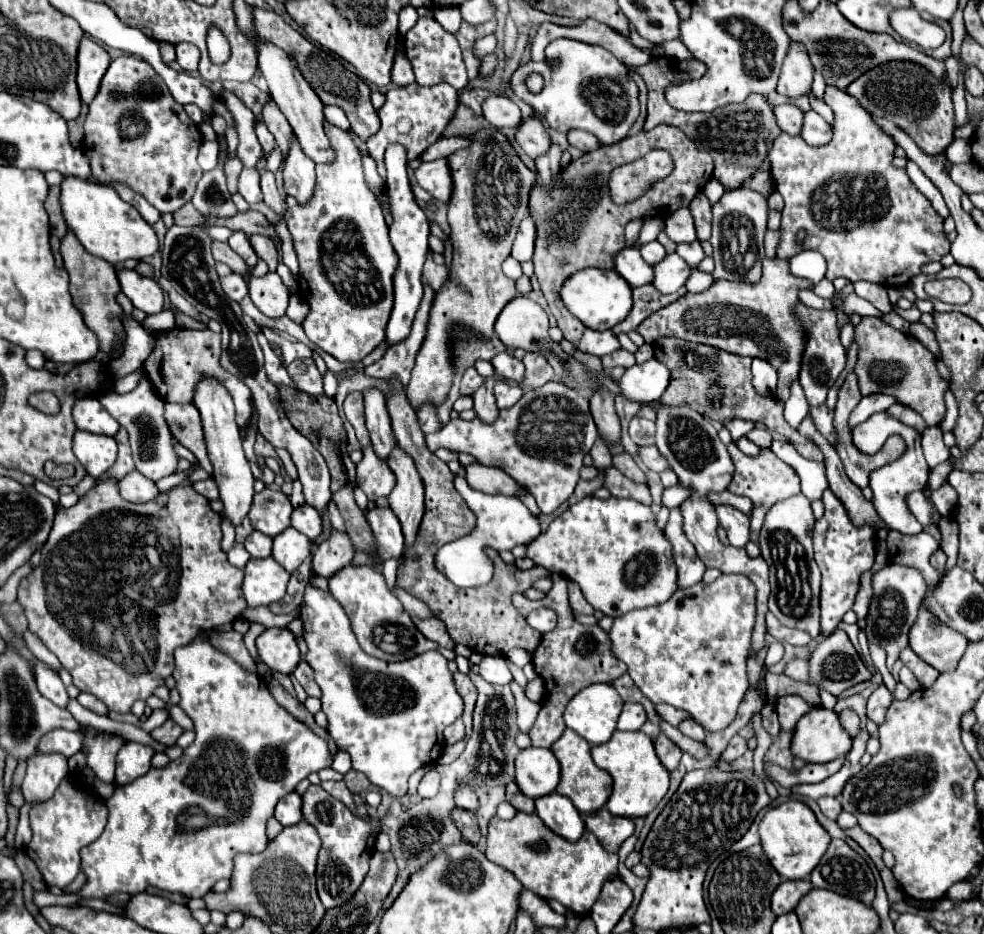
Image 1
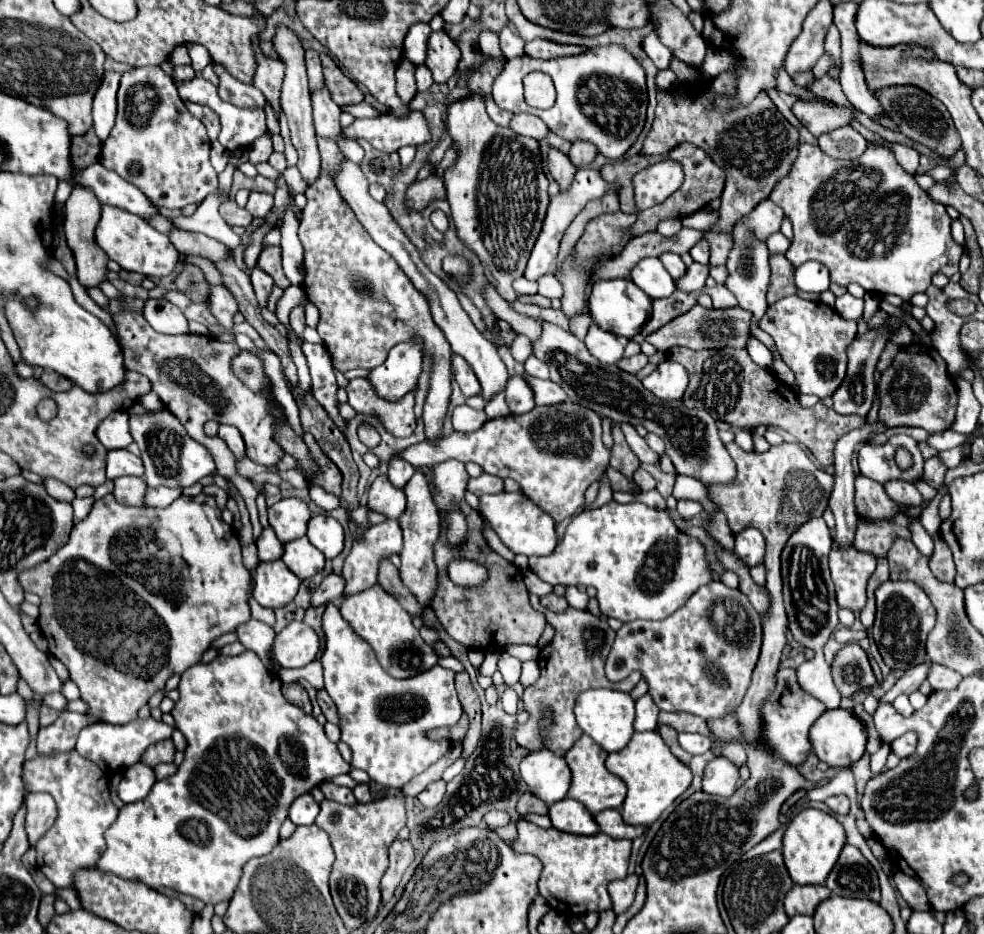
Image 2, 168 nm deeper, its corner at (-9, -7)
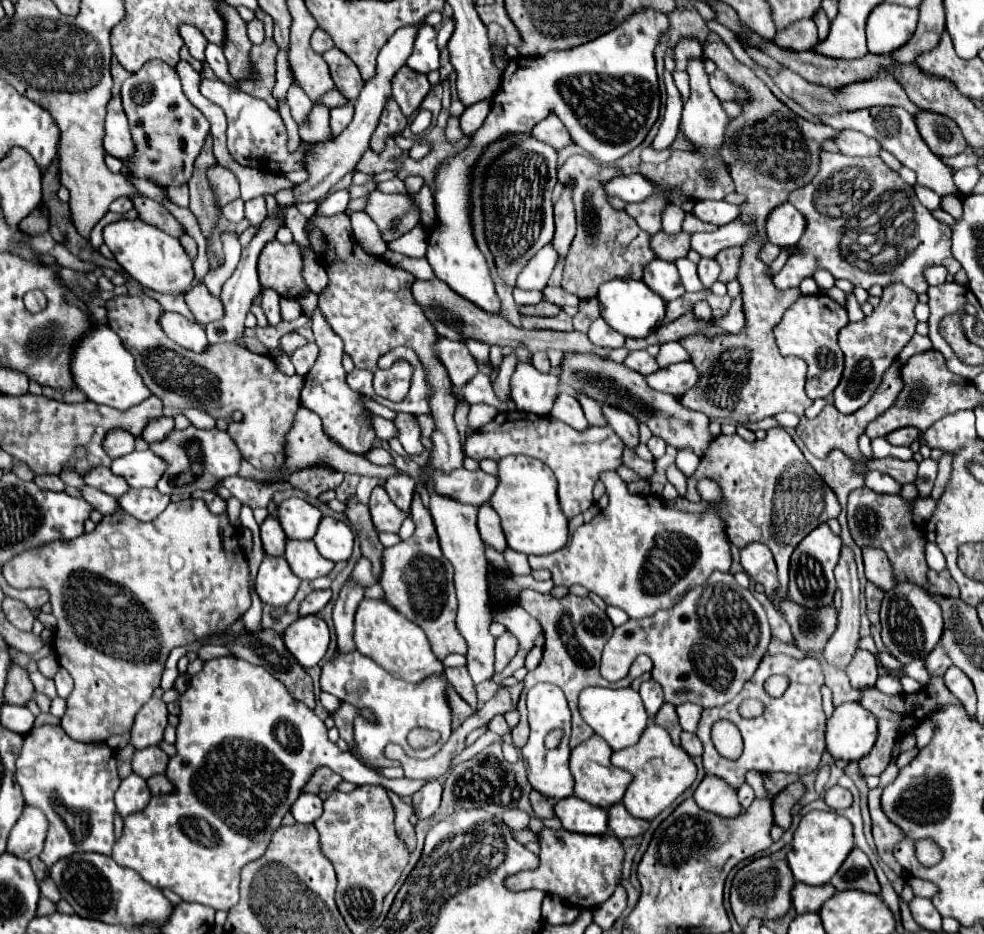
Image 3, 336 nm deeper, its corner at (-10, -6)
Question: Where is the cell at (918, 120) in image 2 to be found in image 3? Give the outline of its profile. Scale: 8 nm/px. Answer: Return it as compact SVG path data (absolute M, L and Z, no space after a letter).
M924 111L918 115L916 125L926 145L938 157L954 157L968 147L960 127L956 127L956 123L944 115Z

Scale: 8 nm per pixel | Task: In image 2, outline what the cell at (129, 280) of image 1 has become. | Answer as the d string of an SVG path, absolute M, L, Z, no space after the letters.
M147 298L143 306L143 316L161 334L187 334L187 318L183 312L167 302L165 298Z

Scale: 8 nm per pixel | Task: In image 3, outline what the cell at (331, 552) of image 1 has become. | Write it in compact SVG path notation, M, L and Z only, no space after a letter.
M326 589L326 591L312 591L312 593L300 603L298 615L300 615L300 617L306 617L306 615L312 615L312 613L318 613L322 607L326 607L326 603L330 601L330 597L332 597L330 589Z

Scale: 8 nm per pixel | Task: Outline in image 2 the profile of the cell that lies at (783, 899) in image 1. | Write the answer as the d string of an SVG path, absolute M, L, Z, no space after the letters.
M795 884L785 896L785 912L789 918L797 914L813 916L817 904L829 896L831 896L831 890L827 886L821 886L821 884L819 886L797 886Z

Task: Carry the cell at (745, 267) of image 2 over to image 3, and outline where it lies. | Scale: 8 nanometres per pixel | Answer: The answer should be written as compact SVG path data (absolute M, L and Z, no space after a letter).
M792 203L776 207L766 219L766 233L778 247L796 245L800 241L800 235L804 233L804 227L804 215L800 215L800 211L792 207Z

